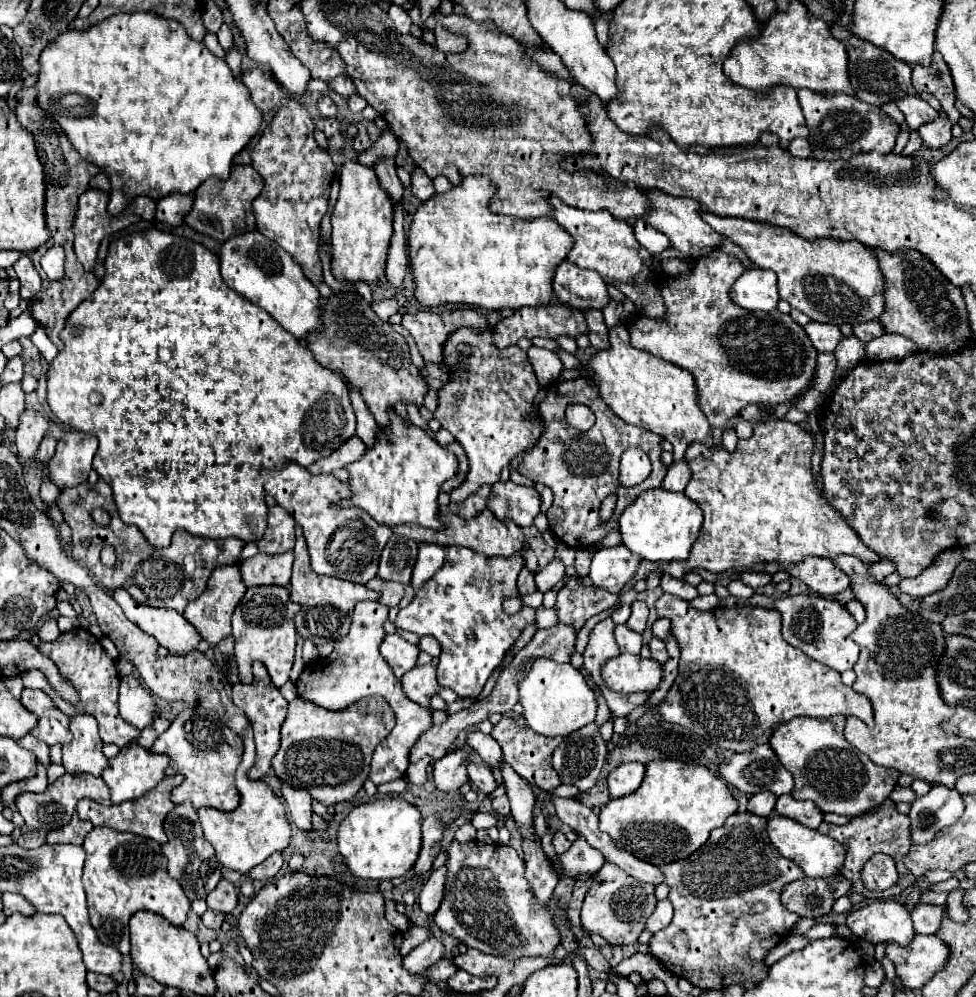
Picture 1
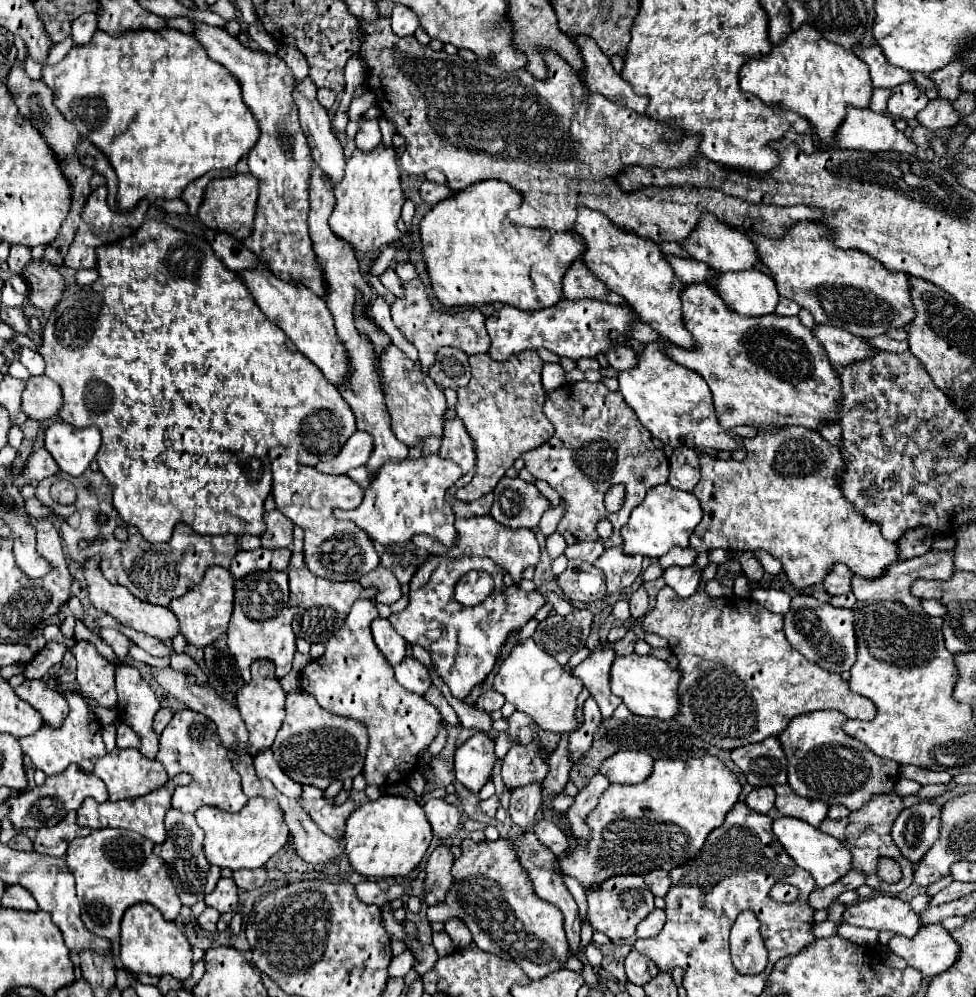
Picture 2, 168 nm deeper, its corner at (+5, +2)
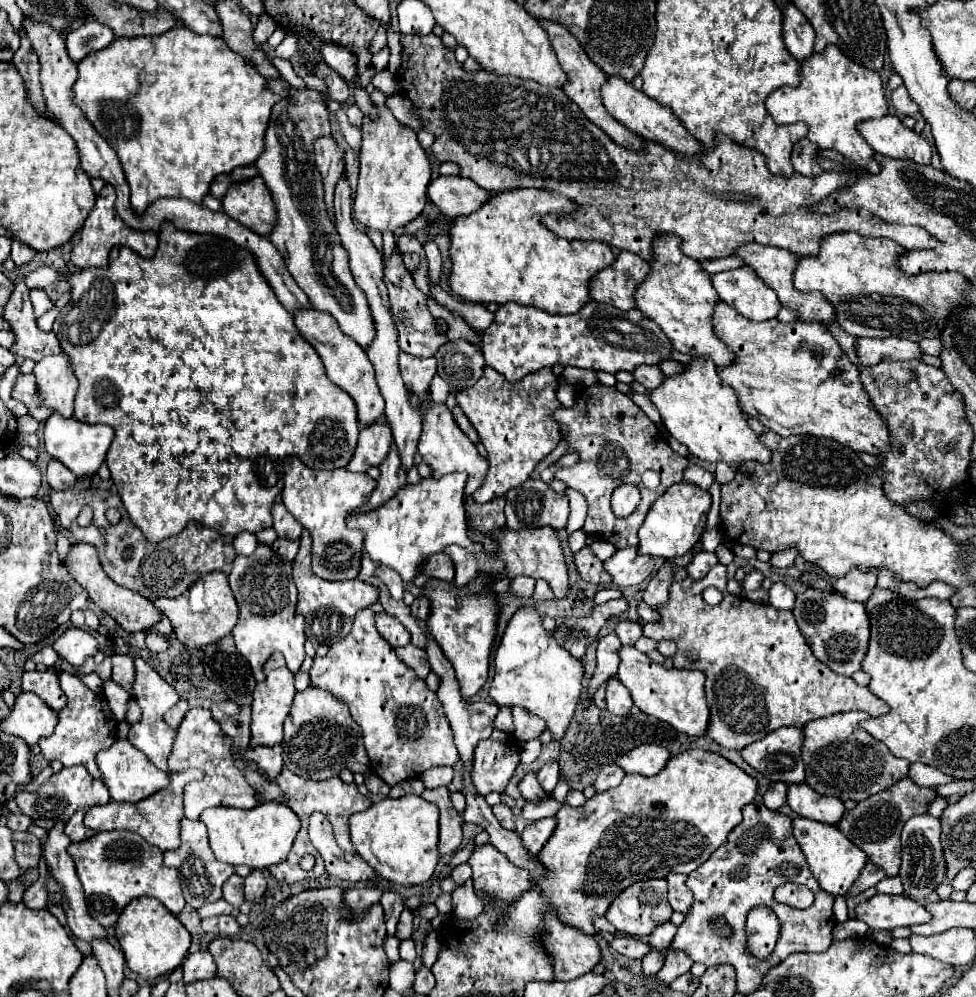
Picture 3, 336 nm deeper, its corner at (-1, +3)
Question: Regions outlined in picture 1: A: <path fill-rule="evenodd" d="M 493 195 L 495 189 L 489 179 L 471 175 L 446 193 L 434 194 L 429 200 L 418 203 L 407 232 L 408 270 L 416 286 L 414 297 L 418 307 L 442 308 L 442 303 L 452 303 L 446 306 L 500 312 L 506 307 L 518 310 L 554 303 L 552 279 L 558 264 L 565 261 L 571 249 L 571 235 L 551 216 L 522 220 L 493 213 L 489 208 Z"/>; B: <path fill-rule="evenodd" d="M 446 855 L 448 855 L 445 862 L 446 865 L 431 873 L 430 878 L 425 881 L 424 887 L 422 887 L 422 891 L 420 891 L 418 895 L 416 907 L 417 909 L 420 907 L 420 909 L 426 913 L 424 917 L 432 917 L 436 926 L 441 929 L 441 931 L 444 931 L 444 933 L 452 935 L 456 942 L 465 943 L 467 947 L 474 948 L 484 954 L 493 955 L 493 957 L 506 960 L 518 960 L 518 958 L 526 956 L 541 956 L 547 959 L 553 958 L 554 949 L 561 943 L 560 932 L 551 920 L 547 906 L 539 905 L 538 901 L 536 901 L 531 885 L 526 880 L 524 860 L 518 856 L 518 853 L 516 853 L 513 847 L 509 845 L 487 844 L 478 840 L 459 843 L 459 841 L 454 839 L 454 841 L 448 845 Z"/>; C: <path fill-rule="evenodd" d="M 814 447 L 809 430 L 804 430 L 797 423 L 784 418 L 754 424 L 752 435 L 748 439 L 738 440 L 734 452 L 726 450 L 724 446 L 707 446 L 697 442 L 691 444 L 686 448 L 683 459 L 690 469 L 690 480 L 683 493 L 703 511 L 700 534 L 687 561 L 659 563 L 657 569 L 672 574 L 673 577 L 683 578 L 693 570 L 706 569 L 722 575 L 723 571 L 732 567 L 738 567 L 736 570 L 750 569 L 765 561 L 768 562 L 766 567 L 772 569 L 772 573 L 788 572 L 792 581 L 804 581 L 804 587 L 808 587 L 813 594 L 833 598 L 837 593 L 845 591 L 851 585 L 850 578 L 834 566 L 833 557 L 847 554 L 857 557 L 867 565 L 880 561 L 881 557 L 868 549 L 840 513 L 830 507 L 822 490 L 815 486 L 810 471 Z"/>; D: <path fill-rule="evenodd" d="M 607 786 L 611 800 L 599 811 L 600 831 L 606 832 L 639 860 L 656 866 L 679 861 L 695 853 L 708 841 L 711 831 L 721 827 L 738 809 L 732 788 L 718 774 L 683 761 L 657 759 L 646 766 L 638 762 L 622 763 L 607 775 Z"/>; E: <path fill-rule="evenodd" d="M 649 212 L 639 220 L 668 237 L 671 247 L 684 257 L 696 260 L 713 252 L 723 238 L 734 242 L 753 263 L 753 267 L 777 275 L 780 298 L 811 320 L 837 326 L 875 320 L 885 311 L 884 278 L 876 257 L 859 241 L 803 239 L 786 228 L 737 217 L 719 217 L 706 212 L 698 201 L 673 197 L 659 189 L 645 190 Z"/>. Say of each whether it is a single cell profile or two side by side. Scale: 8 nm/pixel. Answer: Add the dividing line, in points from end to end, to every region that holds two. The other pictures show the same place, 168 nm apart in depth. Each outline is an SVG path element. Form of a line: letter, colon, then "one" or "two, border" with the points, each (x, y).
A: one
B: two, border (445, 866), (443, 894), (440, 904), (432, 917)
C: two, border (832, 560), (811, 555), (797, 563), (785, 565), (774, 561), (768, 562)
D: two, border (645, 766), (643, 778), (632, 792), (611, 798)
E: two, border (702, 209), (700, 211), (701, 218), (723, 237)

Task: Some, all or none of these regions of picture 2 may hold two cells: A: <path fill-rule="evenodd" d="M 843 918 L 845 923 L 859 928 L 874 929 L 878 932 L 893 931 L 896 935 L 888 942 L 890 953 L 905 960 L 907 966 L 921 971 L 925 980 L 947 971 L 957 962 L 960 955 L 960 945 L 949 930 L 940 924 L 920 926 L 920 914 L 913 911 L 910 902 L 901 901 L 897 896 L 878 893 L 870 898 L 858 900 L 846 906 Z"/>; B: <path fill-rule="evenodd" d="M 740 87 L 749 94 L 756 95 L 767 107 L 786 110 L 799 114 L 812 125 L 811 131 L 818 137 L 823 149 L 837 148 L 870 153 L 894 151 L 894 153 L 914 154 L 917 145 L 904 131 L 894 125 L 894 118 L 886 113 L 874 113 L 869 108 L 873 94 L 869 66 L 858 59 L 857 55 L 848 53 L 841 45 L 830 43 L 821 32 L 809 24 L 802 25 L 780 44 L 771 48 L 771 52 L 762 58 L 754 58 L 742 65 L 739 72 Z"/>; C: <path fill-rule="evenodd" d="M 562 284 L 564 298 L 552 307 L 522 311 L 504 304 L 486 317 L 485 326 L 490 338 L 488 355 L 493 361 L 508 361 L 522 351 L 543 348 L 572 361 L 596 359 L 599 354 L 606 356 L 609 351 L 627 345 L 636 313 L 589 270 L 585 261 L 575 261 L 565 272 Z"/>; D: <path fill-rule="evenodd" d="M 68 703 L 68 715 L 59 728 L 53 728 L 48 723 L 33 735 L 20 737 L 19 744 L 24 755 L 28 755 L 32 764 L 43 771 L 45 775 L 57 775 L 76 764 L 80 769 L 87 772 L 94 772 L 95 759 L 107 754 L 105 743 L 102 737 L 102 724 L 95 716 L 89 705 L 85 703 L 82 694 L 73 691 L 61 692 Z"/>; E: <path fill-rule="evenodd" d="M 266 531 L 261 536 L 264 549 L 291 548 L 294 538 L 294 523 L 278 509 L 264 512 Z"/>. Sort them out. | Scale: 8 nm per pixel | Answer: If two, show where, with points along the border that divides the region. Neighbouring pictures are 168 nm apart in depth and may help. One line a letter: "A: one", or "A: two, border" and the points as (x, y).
A: two, border (920, 926), (912, 936), (906, 937), (898, 933), (896, 934)
B: two, border (867, 108), (859, 108), (850, 104), (845, 109), (844, 119), (836, 131), (834, 147)
C: two, border (564, 298), (592, 297), (611, 304), (623, 303)
D: one
E: one

